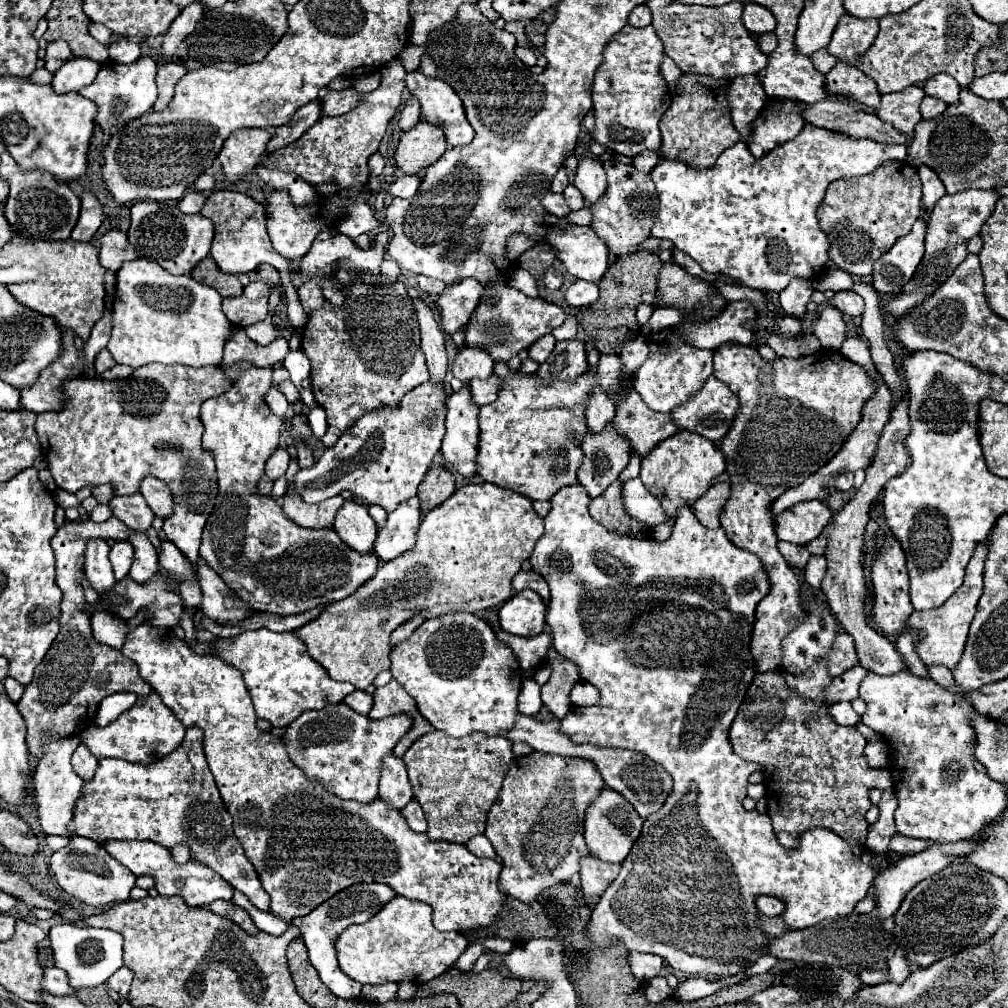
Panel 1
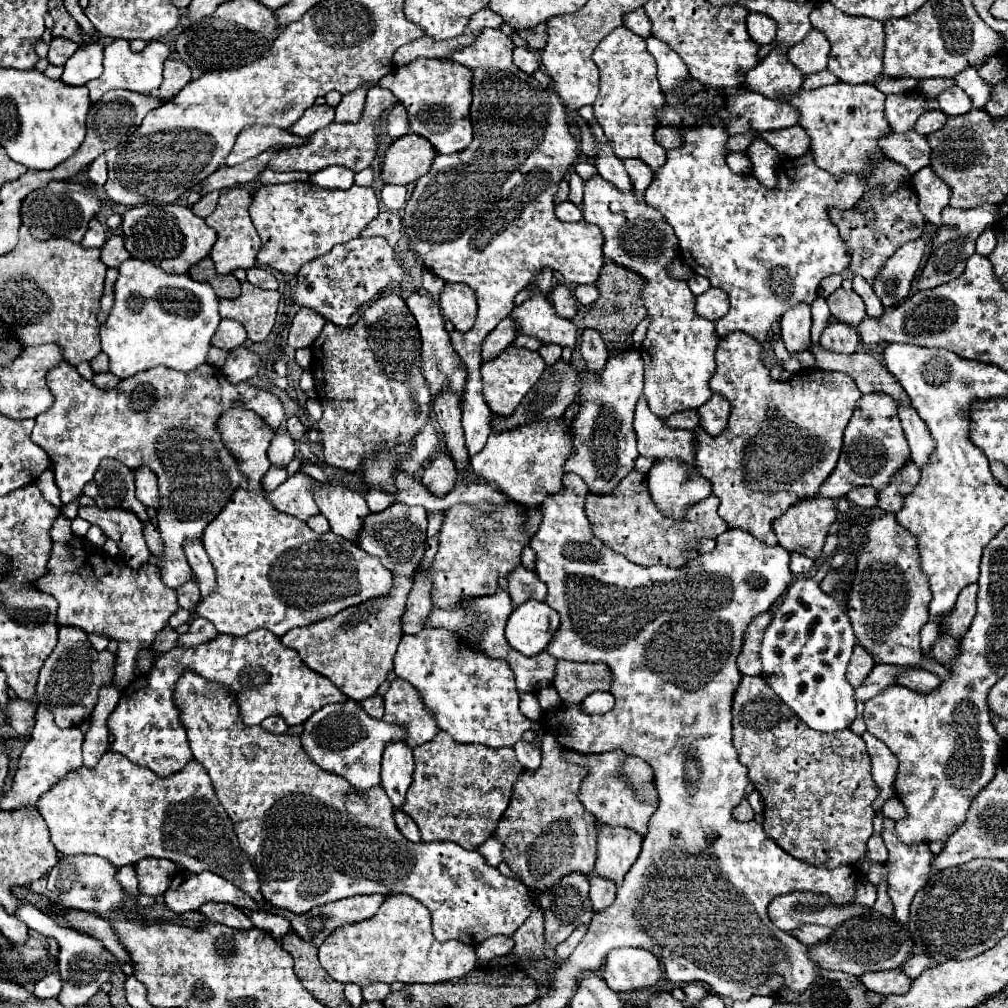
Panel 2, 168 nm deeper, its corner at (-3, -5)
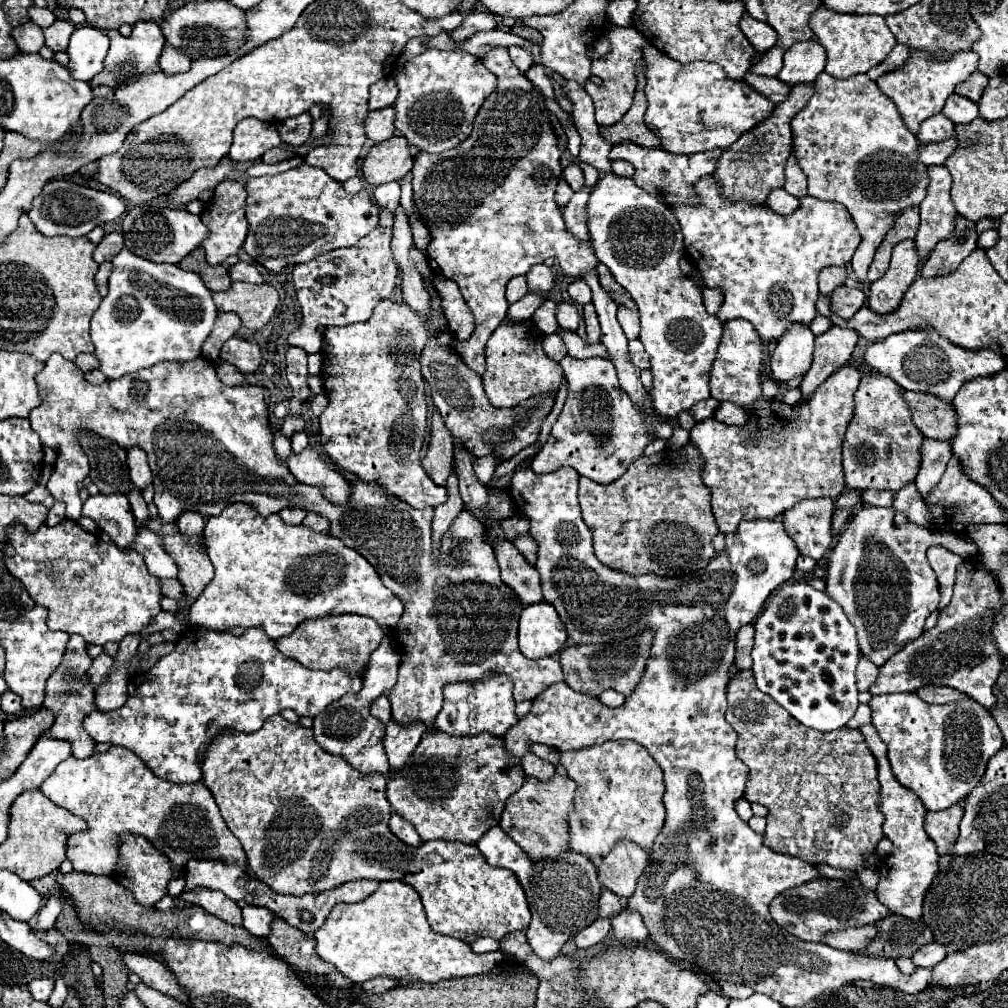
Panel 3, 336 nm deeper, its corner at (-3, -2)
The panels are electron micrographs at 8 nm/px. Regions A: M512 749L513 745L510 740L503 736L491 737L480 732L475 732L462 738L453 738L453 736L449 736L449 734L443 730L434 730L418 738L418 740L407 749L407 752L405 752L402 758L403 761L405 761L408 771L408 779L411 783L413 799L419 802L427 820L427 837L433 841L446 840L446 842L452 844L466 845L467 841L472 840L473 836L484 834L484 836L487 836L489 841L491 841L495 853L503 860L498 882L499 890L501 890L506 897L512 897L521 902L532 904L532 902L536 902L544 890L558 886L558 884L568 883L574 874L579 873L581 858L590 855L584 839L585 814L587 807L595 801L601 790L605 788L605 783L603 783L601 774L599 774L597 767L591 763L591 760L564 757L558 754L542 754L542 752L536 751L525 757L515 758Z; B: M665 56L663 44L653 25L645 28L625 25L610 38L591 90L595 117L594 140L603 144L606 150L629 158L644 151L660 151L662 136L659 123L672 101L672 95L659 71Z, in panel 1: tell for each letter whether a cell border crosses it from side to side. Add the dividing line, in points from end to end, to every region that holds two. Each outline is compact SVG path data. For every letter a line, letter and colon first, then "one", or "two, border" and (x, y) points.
A: two, border (515, 758), (509, 765), (496, 799), (487, 813), (484, 833)
B: one

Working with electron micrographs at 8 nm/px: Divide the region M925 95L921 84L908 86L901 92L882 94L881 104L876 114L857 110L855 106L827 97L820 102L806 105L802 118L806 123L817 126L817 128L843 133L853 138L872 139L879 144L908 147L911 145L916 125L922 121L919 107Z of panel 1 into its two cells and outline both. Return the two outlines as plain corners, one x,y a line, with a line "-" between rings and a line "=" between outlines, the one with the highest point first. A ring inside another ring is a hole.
921,84
908,86
901,92
882,94
876,116
911,136
918,122
922,121
919,107
925,95
=
828,97
820,102
806,105
802,113
802,118
806,123
817,126
817,128
843,133
853,138
876,140
879,144
904,145
908,147
911,145
913,139
912,135
908,136
904,132
898,131
890,122
880,120
876,114
857,110
855,106
837,102
837,100
831,100

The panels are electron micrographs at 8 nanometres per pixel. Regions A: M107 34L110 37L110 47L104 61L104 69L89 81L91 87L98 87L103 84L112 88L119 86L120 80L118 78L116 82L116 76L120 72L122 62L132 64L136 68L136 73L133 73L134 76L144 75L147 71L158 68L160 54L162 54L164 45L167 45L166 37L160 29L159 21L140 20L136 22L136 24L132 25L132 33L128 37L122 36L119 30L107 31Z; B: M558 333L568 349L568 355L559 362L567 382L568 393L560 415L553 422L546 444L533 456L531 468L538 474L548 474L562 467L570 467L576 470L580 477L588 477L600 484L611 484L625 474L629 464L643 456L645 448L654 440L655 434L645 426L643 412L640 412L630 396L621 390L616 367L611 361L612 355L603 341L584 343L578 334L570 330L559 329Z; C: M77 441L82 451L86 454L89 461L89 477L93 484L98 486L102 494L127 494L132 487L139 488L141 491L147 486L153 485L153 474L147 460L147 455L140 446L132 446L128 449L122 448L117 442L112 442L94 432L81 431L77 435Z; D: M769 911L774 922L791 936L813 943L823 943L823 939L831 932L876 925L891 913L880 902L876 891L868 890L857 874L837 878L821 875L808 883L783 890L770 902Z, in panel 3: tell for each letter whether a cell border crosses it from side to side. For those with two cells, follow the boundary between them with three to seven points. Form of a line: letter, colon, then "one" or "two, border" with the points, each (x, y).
A: one
B: two, border (568, 355), (578, 358), (598, 356), (610, 361)
C: two, border (126, 449), (128, 475), (133, 486)
D: one

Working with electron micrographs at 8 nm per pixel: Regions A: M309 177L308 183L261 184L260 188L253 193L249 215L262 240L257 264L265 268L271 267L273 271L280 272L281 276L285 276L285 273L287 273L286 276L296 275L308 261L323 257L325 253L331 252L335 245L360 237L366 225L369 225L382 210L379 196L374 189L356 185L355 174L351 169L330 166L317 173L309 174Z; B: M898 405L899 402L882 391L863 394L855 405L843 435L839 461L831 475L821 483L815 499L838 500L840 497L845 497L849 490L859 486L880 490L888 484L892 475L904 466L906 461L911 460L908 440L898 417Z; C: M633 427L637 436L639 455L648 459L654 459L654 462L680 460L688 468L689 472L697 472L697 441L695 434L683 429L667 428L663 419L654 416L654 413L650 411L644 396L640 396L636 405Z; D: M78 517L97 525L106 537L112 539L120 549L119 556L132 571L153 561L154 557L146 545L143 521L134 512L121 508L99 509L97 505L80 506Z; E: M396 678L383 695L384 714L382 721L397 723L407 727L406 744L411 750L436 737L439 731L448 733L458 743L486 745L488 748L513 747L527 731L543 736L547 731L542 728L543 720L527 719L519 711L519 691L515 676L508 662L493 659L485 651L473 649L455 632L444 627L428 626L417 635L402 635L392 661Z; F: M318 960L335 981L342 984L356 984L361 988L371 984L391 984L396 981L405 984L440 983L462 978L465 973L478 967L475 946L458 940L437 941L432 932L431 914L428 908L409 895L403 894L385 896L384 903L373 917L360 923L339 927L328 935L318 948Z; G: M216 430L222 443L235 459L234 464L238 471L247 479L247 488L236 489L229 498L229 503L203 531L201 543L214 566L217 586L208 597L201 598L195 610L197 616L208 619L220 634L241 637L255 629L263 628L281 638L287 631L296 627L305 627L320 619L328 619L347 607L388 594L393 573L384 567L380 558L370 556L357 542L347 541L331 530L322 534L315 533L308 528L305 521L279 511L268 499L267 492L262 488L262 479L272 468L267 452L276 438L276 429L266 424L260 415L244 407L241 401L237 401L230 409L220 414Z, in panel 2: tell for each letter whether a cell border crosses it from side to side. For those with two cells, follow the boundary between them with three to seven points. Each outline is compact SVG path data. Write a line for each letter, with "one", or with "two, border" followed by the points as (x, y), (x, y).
A: two, border (310, 182), (321, 187), (338, 189), (347, 189), (355, 184)
B: one
C: one
D: one
E: two, border (396, 678), (402, 678), (415, 688), (422, 700), (423, 706), (431, 714), (439, 730)
F: one
G: one

